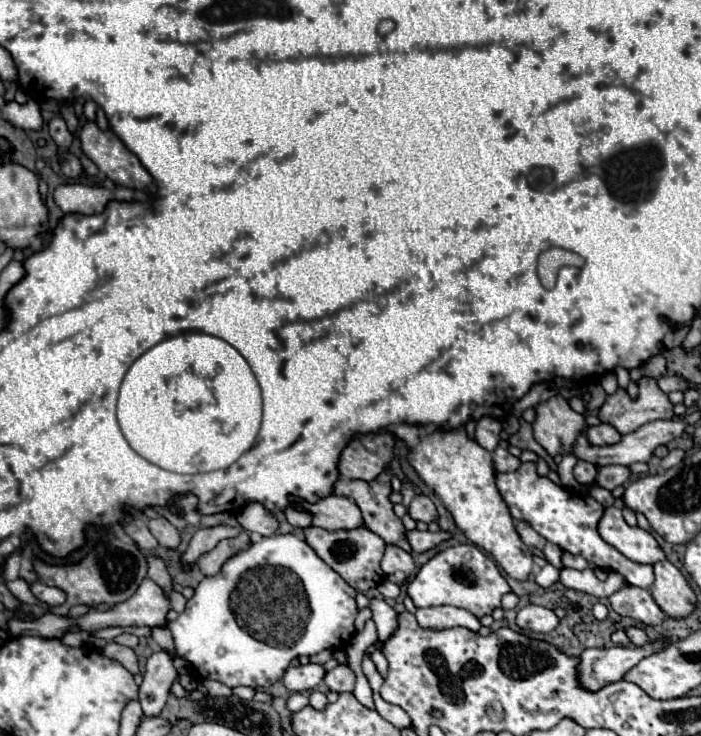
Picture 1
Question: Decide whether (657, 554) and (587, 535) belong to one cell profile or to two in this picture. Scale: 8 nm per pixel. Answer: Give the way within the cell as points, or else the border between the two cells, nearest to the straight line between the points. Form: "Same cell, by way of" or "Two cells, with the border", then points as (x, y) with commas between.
Two cells, with the border (606, 508), (597, 527), (599, 535), (607, 543), (616, 547), (625, 557), (631, 559), (631, 561), (653, 566)

